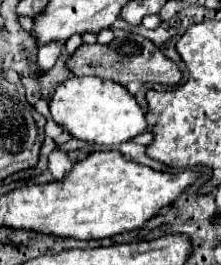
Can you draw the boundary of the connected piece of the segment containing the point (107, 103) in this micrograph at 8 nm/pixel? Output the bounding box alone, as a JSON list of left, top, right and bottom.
[49,77,149,145]

